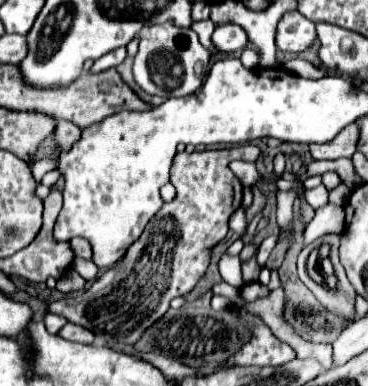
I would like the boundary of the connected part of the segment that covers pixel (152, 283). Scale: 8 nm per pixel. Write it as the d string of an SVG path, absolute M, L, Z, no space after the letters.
M254 144L192 154L178 152L170 168L170 182L176 188L174 200L150 218L142 236L114 268L98 276L78 298L52 302L50 312L88 328L96 336L96 344L136 344L168 312L174 298L196 286L210 264L212 248L228 234L228 220L242 204L242 184L228 164L232 160L256 160L258 156L260 148Z

